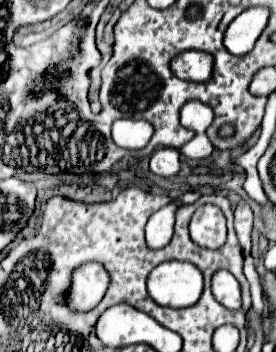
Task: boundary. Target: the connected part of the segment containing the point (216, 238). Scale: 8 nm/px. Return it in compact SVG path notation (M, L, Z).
M201 206L193 214L193 220L189 224L189 236L197 246L211 250L221 248L226 234L226 218L217 206Z

